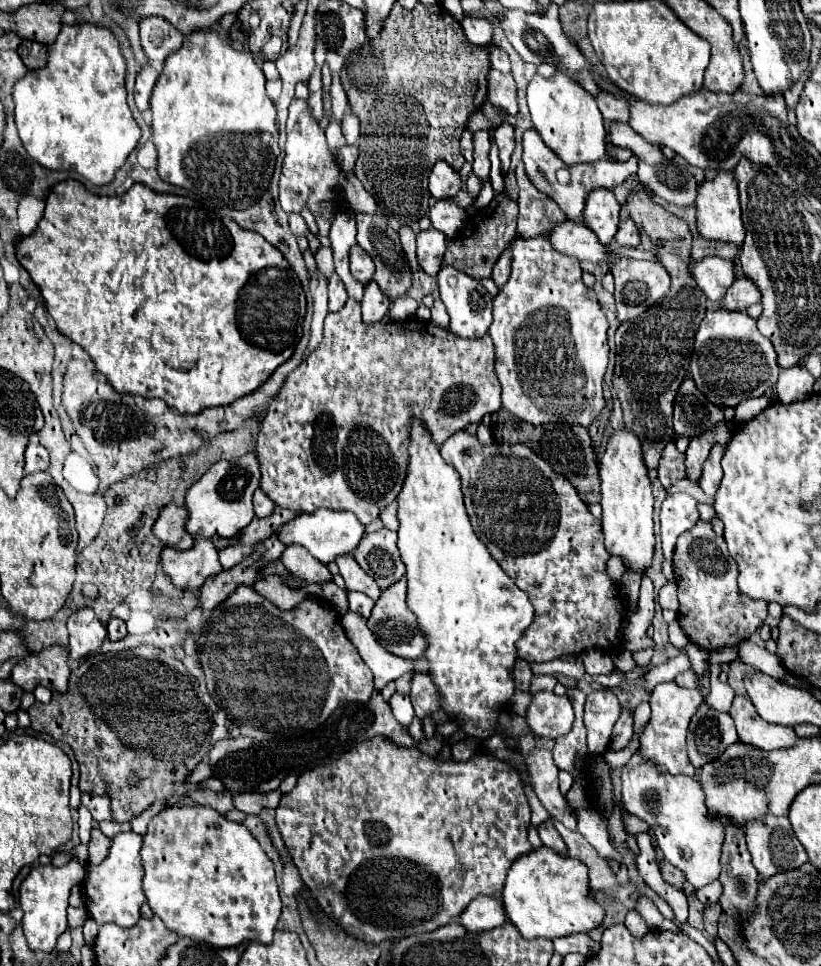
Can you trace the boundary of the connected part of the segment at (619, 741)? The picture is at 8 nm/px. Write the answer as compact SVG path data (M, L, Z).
M621 712L621 718L615 722L613 736L611 736L611 750L621 750L633 736L633 716L629 712Z

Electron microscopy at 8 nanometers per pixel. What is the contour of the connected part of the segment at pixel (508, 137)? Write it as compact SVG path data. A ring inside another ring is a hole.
M503 122L495 130L495 144L499 146L499 158L501 158L501 168L509 168L509 158L515 150L515 136L513 136L513 126Z

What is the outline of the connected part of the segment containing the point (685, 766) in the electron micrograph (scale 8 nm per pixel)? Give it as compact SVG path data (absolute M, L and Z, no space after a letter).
M663 682L659 684L651 698L651 722L645 726L641 734L641 754L649 758L651 762L657 762L659 766L665 766L669 774L687 774L693 776L695 768L691 766L685 750L685 736L687 736L687 726L695 714L695 710L701 706L703 696L697 690L687 690L677 686L675 682Z

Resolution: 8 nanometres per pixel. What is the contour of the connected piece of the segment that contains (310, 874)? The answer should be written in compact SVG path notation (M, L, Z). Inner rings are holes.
M371 738L367 742L353 746L339 760L327 766L317 766L309 772L303 772L297 780L297 786L289 794L281 796L281 802L275 812L277 812L277 828L281 832L281 838L311 898L347 934L373 944L379 944L383 940L393 940L393 938L405 938L411 934L431 932L455 920L475 896L479 894L499 896L499 890L503 890L503 882L507 878L507 870L511 868L511 862L515 862L519 854L527 854L527 850L533 850L533 846L527 840L527 830L531 824L531 808L523 790L521 774L509 762L499 760L493 754L485 754L485 752L473 754L471 760L467 762L455 762L455 760L439 760L437 756L423 754L417 748L395 746L395 742L391 742L389 738Z

